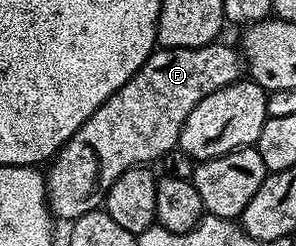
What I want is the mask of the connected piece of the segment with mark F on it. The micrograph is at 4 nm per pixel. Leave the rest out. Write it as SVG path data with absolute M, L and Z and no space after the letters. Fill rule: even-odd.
M217 41L194 49L160 47L153 51L142 69L87 119L51 160L46 190L53 216L71 221L97 210L108 196L110 185L126 169L155 164L155 159L163 160L177 150L190 109L202 97L241 78L246 64L241 52L232 47Z

